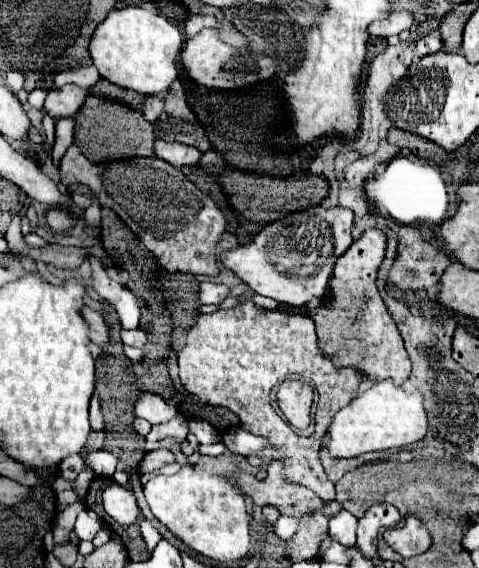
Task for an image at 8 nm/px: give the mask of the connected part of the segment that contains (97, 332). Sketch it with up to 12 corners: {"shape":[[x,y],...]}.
{"shape":[[84,309],[90,339],[98,347],[110,345],[108,325],[98,311]]}

